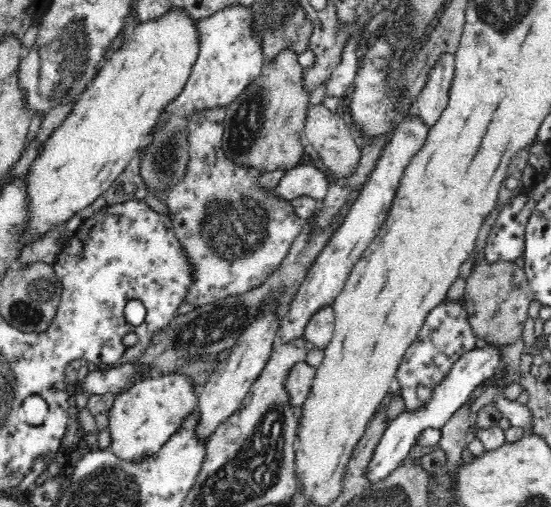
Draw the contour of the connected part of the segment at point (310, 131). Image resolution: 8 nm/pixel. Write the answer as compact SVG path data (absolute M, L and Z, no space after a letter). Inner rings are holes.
M322 103L308 107L306 123L304 124L305 138L311 148L319 154L325 175L330 178L348 178L358 168L362 153L357 135L352 128L350 119L332 113Z

